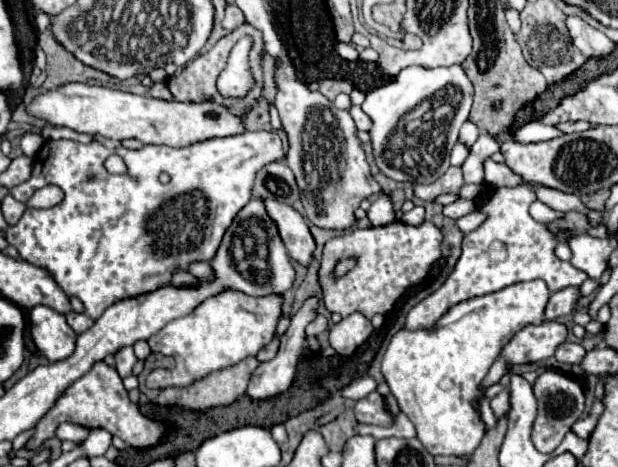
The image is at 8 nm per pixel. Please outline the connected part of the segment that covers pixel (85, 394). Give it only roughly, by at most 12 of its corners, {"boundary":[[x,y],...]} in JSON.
{"boundary":[[96,362],[72,382],[26,444],[60,422],[106,428],[128,446],[156,446],[168,422],[144,416],[116,368]]}

